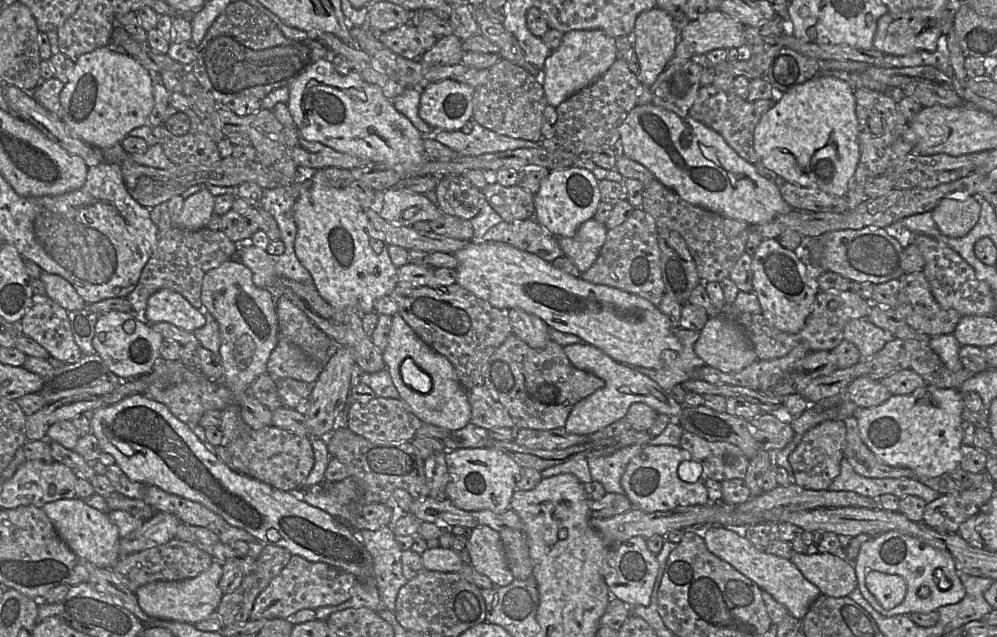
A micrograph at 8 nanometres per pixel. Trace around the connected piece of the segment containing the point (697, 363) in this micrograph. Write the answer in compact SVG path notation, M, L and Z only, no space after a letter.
M676 328L675 334L681 343L681 350L670 364L660 369L632 367L654 380L669 394L676 385L681 385L688 379L696 378L697 370L705 365L705 362L695 353L694 349L700 332Z

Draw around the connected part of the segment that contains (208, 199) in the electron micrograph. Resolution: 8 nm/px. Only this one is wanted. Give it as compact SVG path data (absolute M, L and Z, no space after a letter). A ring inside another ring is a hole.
M202 189L184 200L182 211L176 226L185 230L206 228L213 214L215 196L208 190Z

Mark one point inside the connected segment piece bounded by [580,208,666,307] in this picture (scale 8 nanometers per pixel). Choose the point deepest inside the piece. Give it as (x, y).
(629, 260)

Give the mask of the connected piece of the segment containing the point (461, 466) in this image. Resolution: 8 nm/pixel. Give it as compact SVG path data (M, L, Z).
M459 448L447 450L445 459L448 468L446 495L456 507L494 513L503 513L510 508L522 469L510 456L496 448Z

